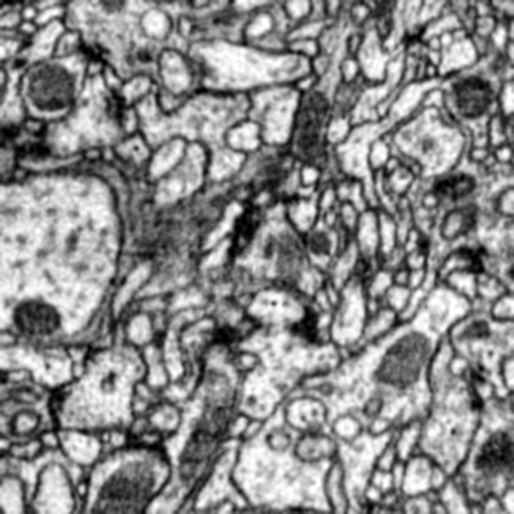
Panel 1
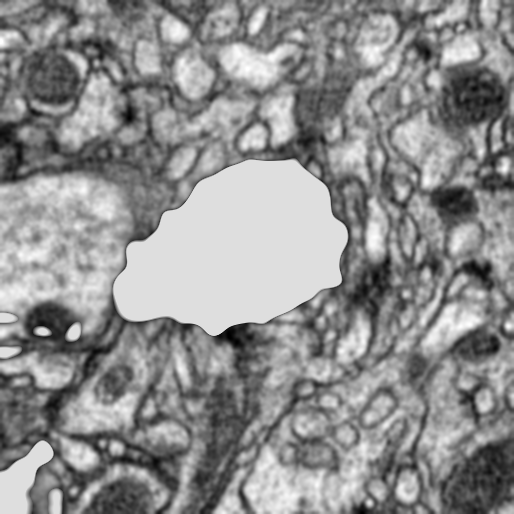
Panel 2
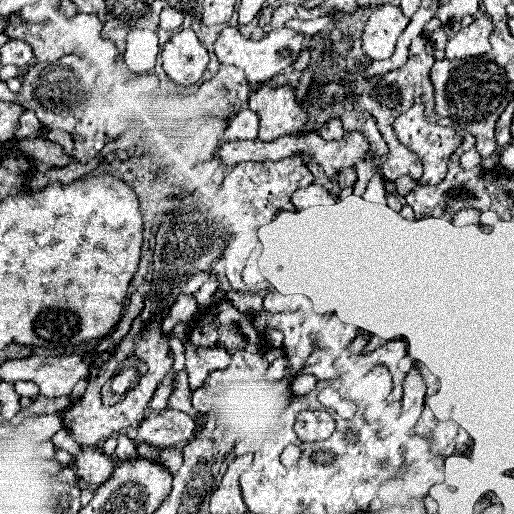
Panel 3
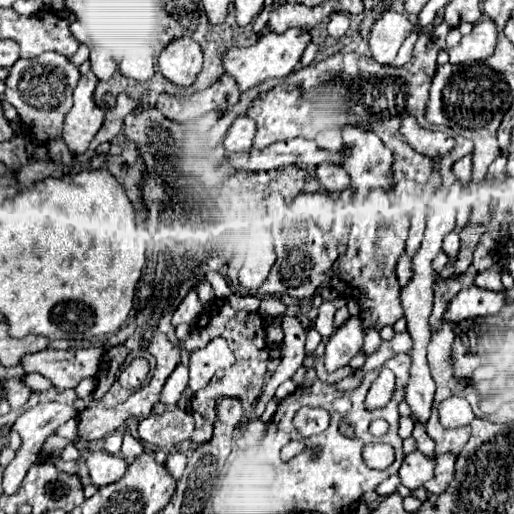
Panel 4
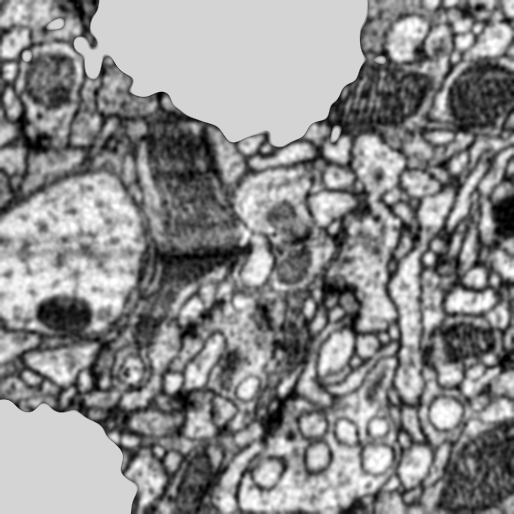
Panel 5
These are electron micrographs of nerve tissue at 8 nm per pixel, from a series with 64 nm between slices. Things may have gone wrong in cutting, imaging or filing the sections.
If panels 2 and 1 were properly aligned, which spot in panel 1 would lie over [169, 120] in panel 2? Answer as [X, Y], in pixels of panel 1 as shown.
[154, 114]

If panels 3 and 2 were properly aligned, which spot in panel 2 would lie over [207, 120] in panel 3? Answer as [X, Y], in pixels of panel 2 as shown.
[222, 134]

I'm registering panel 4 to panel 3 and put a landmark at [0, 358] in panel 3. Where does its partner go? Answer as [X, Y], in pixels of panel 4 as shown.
[13, 349]

